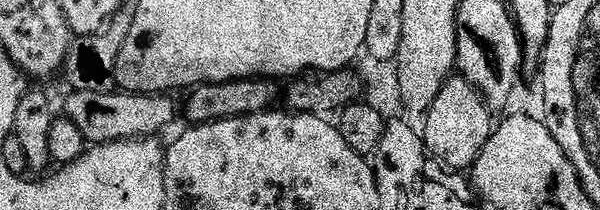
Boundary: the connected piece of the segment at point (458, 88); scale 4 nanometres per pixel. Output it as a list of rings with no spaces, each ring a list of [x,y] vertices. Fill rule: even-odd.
[[[449,78],[442,86],[438,98],[428,107],[422,139],[425,149],[435,160],[440,161],[449,170],[468,170],[480,156],[482,146],[494,131],[493,113],[479,90],[470,81],[463,78]]]

